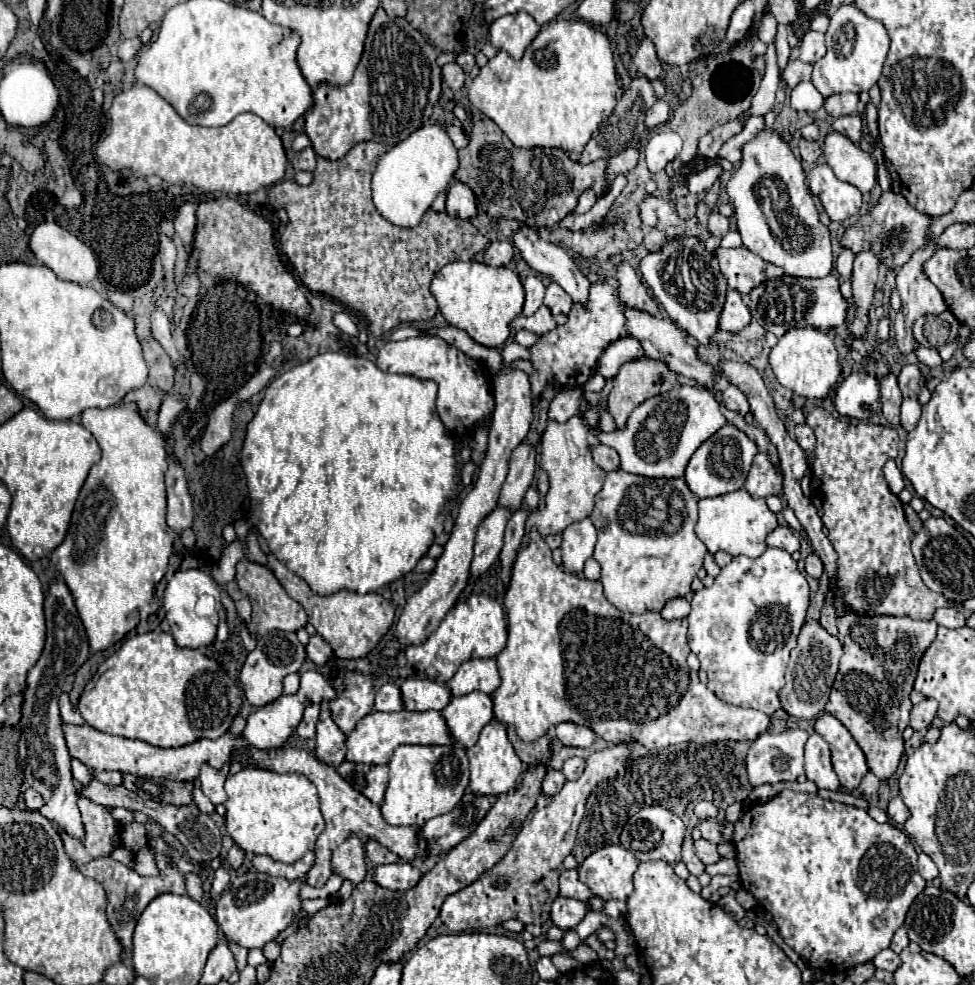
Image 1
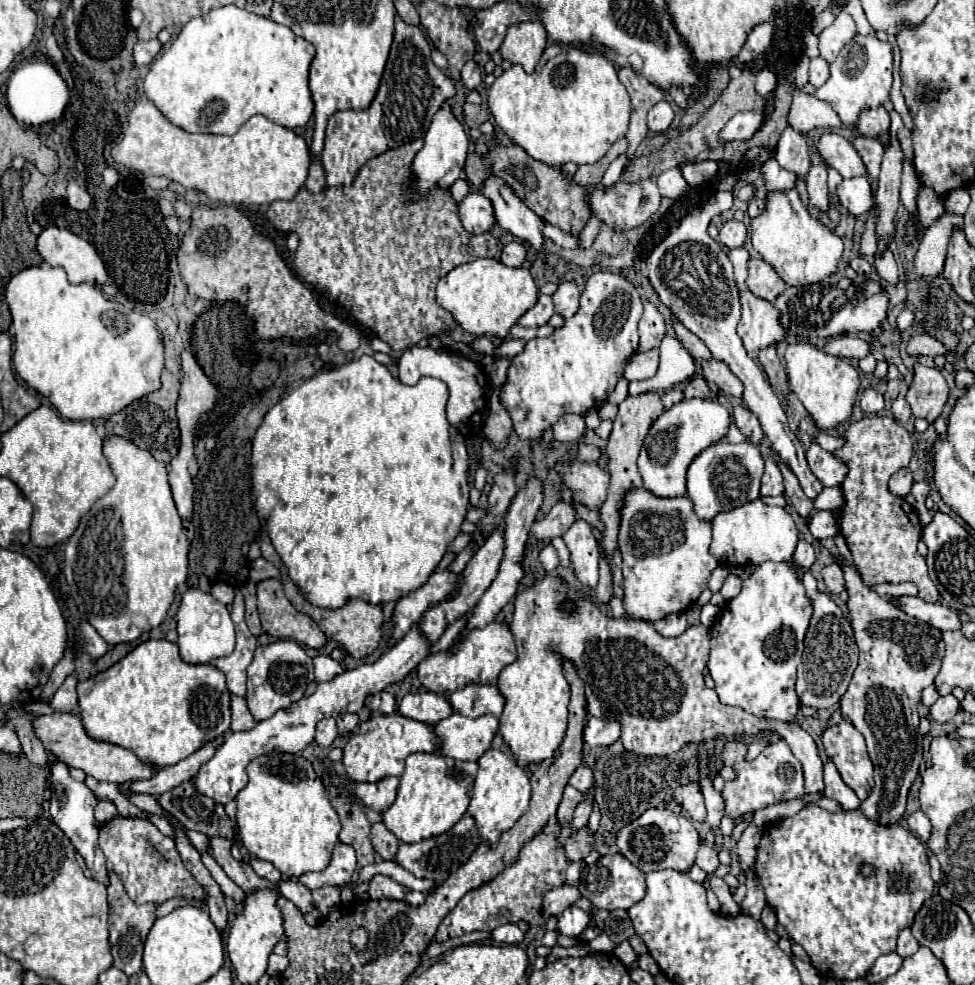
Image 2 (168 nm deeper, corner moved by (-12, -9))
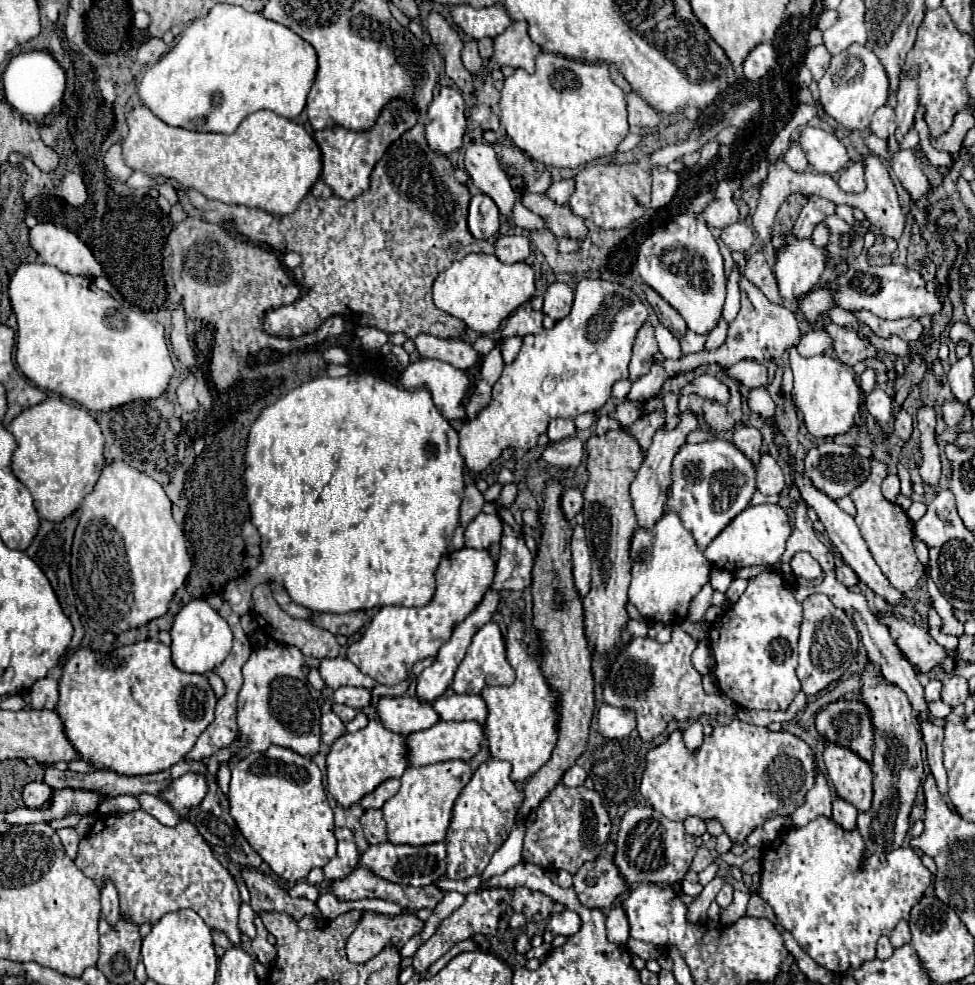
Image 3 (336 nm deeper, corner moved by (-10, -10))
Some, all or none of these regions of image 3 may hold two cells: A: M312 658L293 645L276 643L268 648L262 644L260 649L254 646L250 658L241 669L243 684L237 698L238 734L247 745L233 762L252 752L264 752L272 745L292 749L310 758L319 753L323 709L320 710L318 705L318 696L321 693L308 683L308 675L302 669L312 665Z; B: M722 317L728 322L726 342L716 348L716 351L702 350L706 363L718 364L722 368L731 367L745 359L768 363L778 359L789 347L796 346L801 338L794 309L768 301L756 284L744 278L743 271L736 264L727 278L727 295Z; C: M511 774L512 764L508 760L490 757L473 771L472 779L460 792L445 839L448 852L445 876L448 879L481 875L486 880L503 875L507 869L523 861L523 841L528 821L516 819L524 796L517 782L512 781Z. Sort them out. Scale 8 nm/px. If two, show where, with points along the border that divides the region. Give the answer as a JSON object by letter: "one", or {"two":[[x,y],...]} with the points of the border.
{"A":"one","B":{"two":[[742,275],[739,281],[739,308],[734,318],[728,324]]},"C":{"two":[[517,820],[505,840],[489,858],[481,874]]}}

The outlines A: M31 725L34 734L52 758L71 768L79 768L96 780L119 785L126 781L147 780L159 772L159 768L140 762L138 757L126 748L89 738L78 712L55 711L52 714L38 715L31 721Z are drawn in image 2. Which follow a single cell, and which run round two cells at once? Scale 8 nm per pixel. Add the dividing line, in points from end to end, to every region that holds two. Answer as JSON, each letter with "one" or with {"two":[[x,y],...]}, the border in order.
{"A":"one"}

